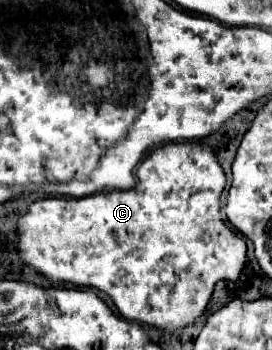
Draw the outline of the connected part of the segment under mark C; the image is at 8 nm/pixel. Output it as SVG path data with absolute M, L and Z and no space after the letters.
M165 144L165 146L159 146L137 168L137 180L139 180L139 184L135 184L129 190L107 190L107 192L99 192L93 196L85 196L85 198L37 200L29 208L29 212L19 218L19 254L21 254L21 260L25 264L33 266L35 270L45 274L47 278L73 282L79 286L93 286L93 288L109 294L123 318L135 320L135 322L145 322L145 324L157 326L161 330L173 332L173 330L179 330L179 328L191 324L205 310L205 306L213 294L215 282L237 280L237 276L245 264L245 240L237 238L237 234L225 226L225 220L221 214L221 194L225 188L225 174L217 162L215 152L209 146L205 146L205 144Z

